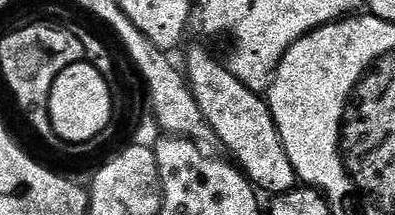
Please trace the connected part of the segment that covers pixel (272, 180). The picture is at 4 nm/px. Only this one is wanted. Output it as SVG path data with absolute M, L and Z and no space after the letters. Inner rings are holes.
M200 44L194 45L185 54L182 68L188 88L198 102L198 110L202 110L212 128L213 137L224 143L225 150L229 152L227 155L253 185L261 193L268 192L272 196L297 187L296 171L290 162L290 154L286 154L286 146L282 146L267 99L261 93L250 90L233 74L227 63L220 61L219 64Z

